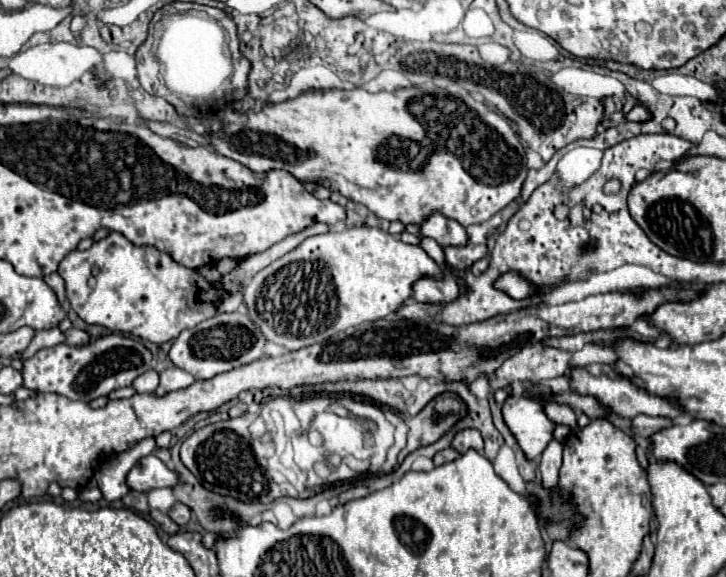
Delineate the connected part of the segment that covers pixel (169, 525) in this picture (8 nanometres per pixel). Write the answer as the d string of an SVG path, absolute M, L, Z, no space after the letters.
M150 511L150 515L152 515L152 519L154 519L154 521L156 521L156 523L158 523L158 525L166 531L166 533L170 533L170 535L172 535L172 533L176 533L176 531L180 529L180 527L178 527L178 525L176 525L176 523L174 523L168 515L166 515L166 513L160 513L160 511Z

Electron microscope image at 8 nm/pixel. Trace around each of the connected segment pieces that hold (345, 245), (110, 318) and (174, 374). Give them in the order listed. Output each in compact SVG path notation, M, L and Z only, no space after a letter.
M350 227L308 237L296 249L258 271L244 287L244 303L250 311L250 319L268 341L288 351L296 351L324 341L340 329L346 331L348 327L376 321L396 311L400 303L412 295L412 279L416 279L416 275L428 275L428 271L436 271L436 263L422 247L402 243L378 227Z
M110 233L88 251L70 251L58 265L58 275L66 281L66 297L80 319L108 327L110 331L128 331L130 335L152 343L172 341L180 331L214 317L220 299L226 297L220 283L208 283L196 269L178 265L168 253L160 253L154 247L136 247L120 233Z
M170 367L170 369L164 369L160 373L160 385L158 389L154 391L156 395L166 395L170 391L178 391L178 389L184 389L188 385L192 385L196 379L192 379L192 375L188 375L186 371L180 371L178 367Z

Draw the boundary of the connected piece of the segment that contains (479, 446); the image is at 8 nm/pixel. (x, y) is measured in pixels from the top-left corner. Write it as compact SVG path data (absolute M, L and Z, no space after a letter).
M464 429L464 431L460 431L460 433L454 437L452 447L454 447L460 455L466 453L468 449L476 449L478 453L484 453L482 435L480 435L480 431L476 431L476 429Z

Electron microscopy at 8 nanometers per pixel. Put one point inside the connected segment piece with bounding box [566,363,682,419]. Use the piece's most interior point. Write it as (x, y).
(614, 392)

